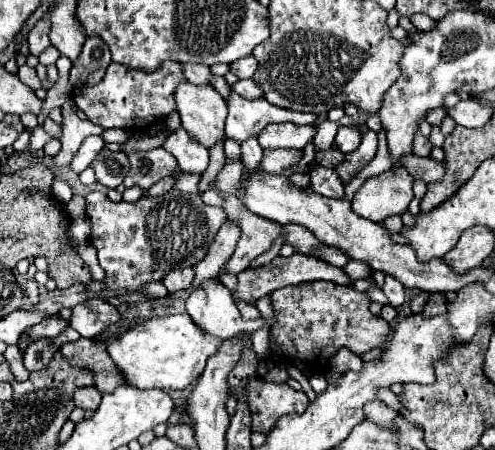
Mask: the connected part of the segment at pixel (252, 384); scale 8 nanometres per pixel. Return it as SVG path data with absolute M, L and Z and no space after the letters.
M261 377L251 379L243 391L251 411L253 433L269 433L281 415L301 415L309 405L303 391L295 391L287 383L265 381Z

